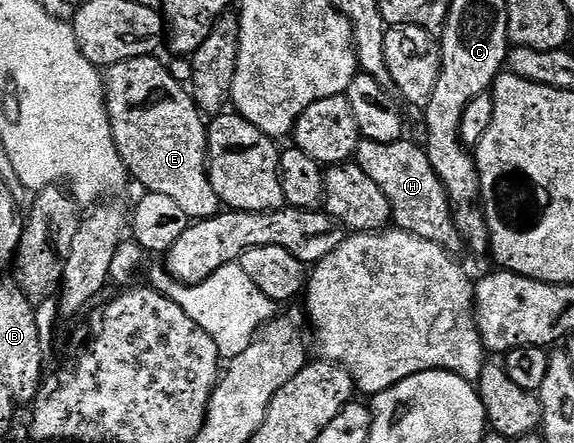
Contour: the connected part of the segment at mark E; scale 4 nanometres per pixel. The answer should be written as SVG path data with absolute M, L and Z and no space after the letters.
M155 55L139 56L138 58L130 58L126 62L118 62L107 69L106 75L103 77L104 83L104 103L108 106L108 121L110 122L110 130L114 134L114 142L118 146L118 154L122 158L122 162L126 166L129 177L133 181L136 180L141 184L141 189L153 192L154 194L166 194L166 198L174 198L174 202L178 202L178 206L182 206L189 221L195 222L198 220L209 220L221 211L222 205L218 194L214 194L212 183L208 181L208 129L206 127L205 117L202 115L199 108L196 107L196 102L192 98L192 93L187 87L184 88L168 73L168 68L162 61L156 60Z

